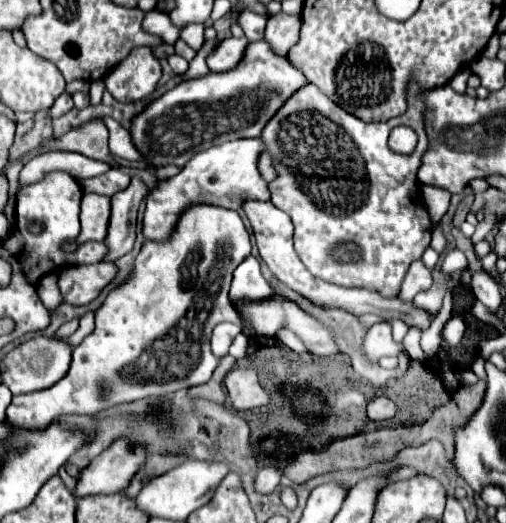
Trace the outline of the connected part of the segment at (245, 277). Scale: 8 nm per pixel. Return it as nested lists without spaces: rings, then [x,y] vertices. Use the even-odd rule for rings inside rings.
[[[248,255],[234,271],[230,297],[232,299],[264,299],[270,295],[274,295],[274,291],[270,289],[268,281],[262,277],[260,263],[256,261],[256,257]],[[248,293],[254,293],[254,295],[248,295]]]

